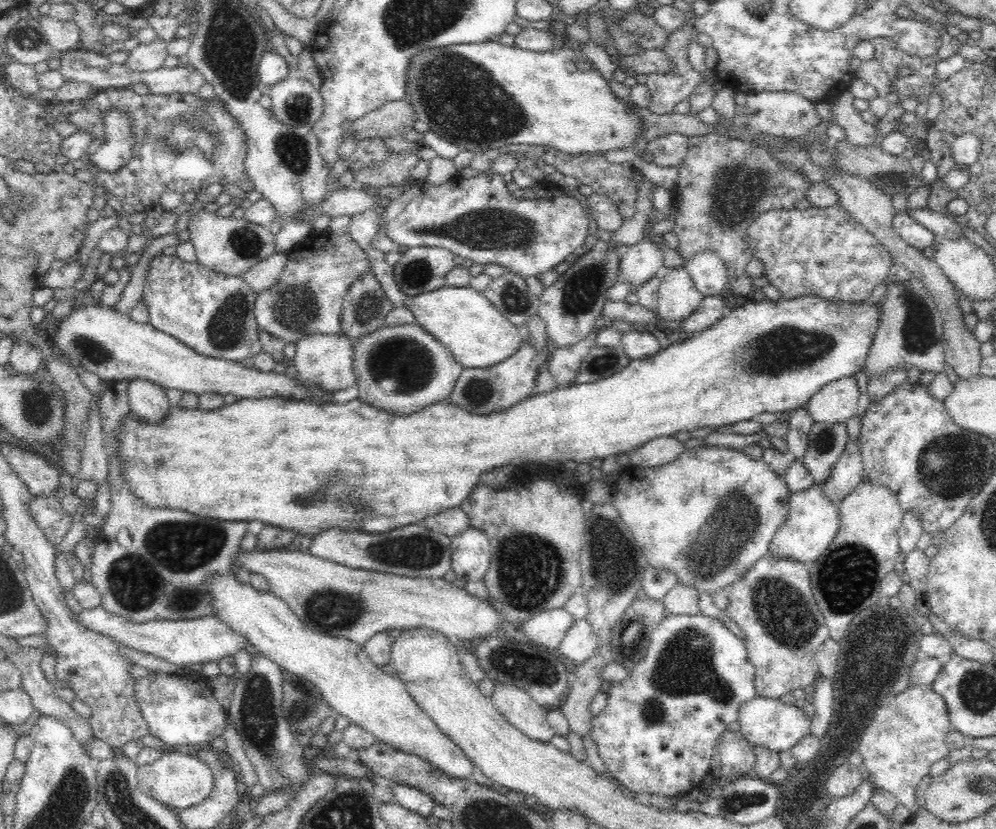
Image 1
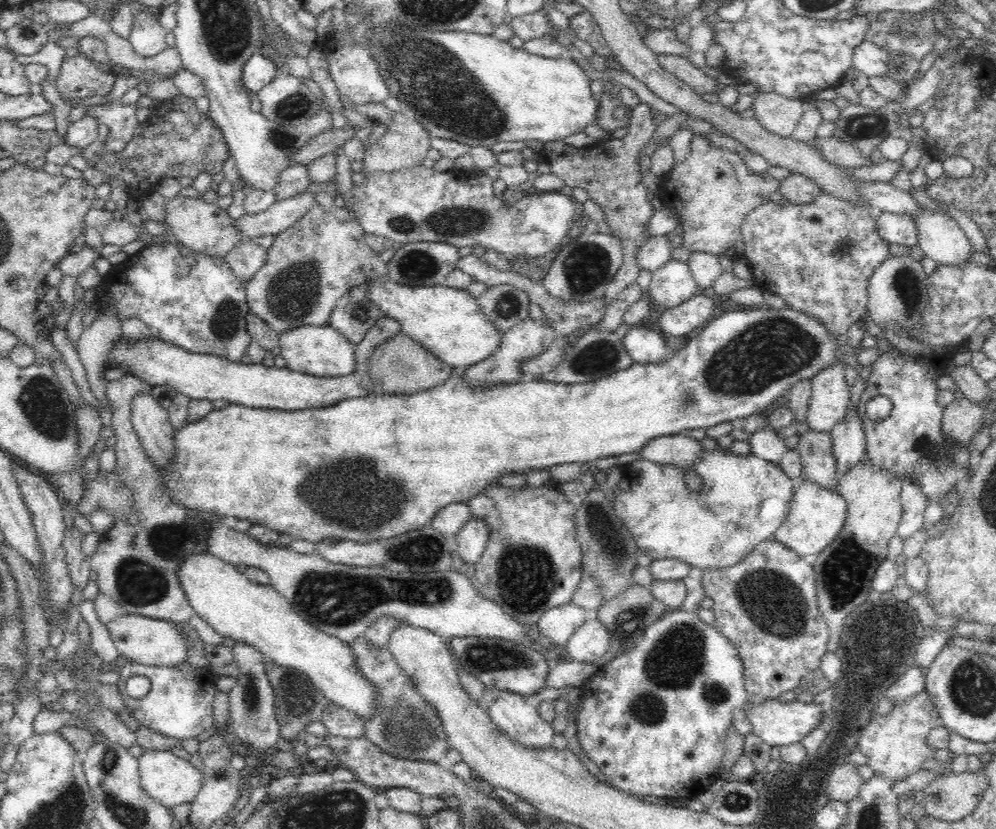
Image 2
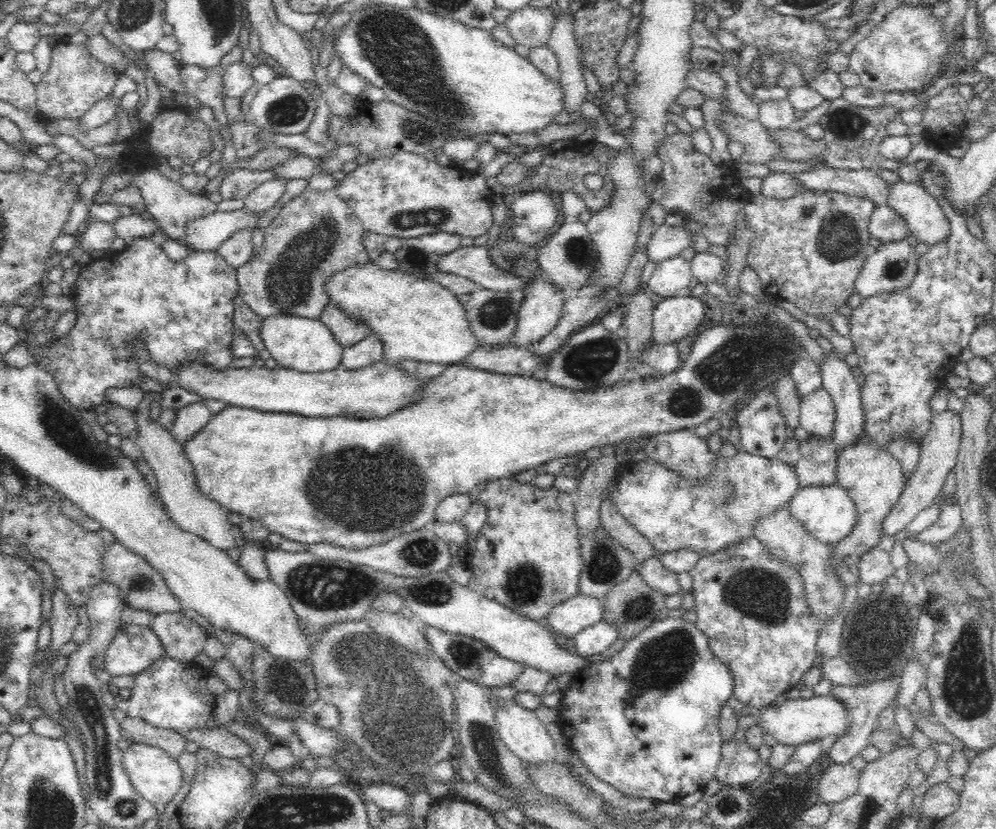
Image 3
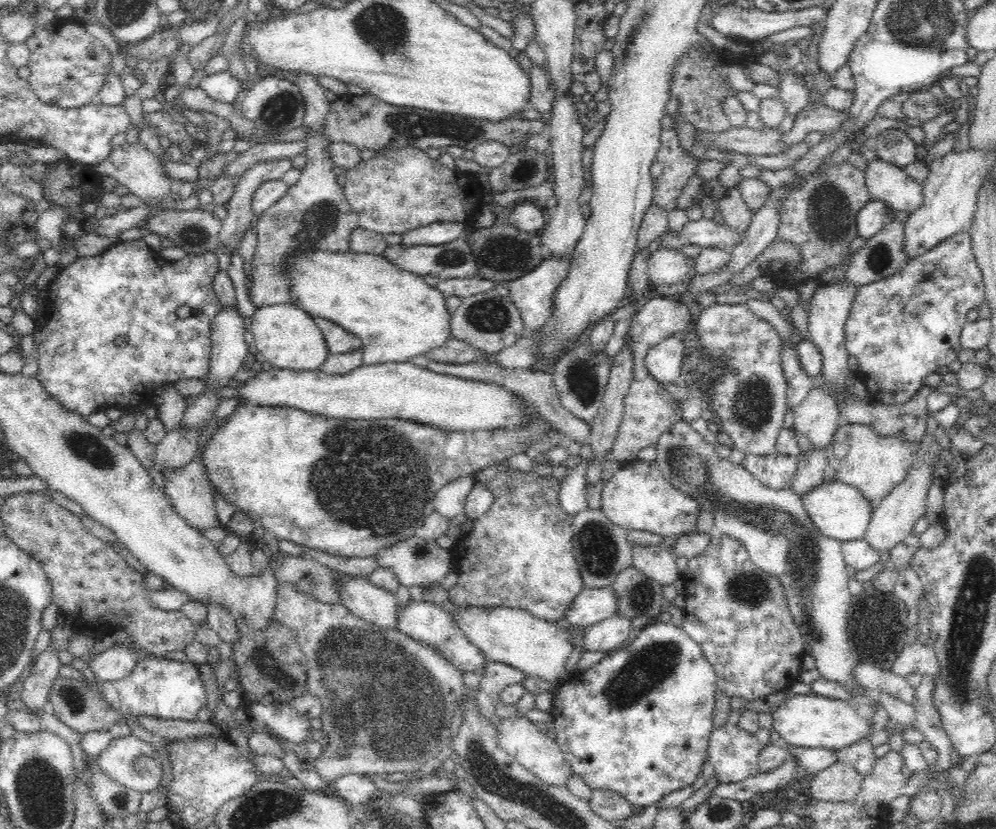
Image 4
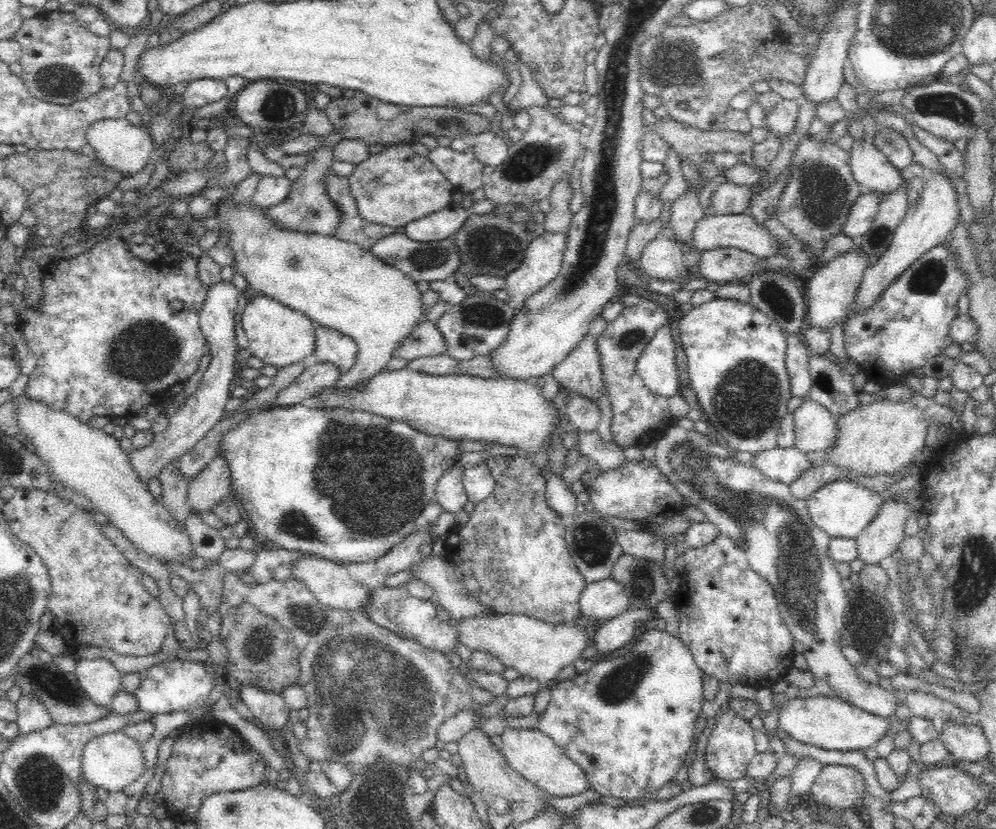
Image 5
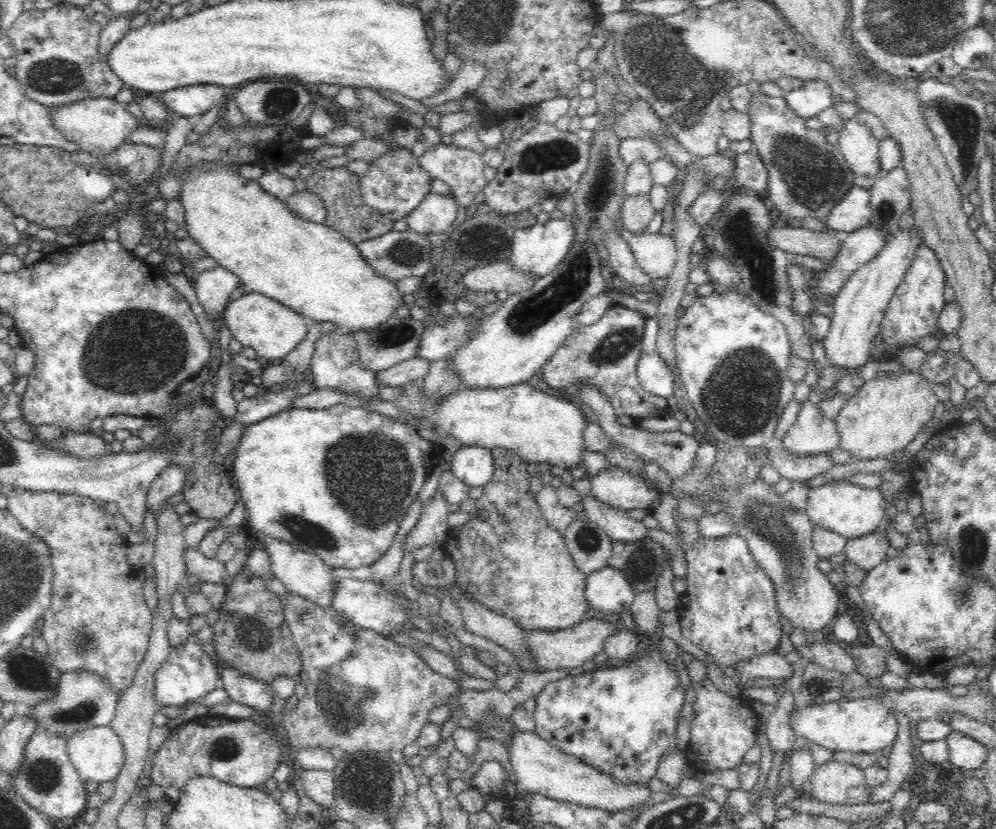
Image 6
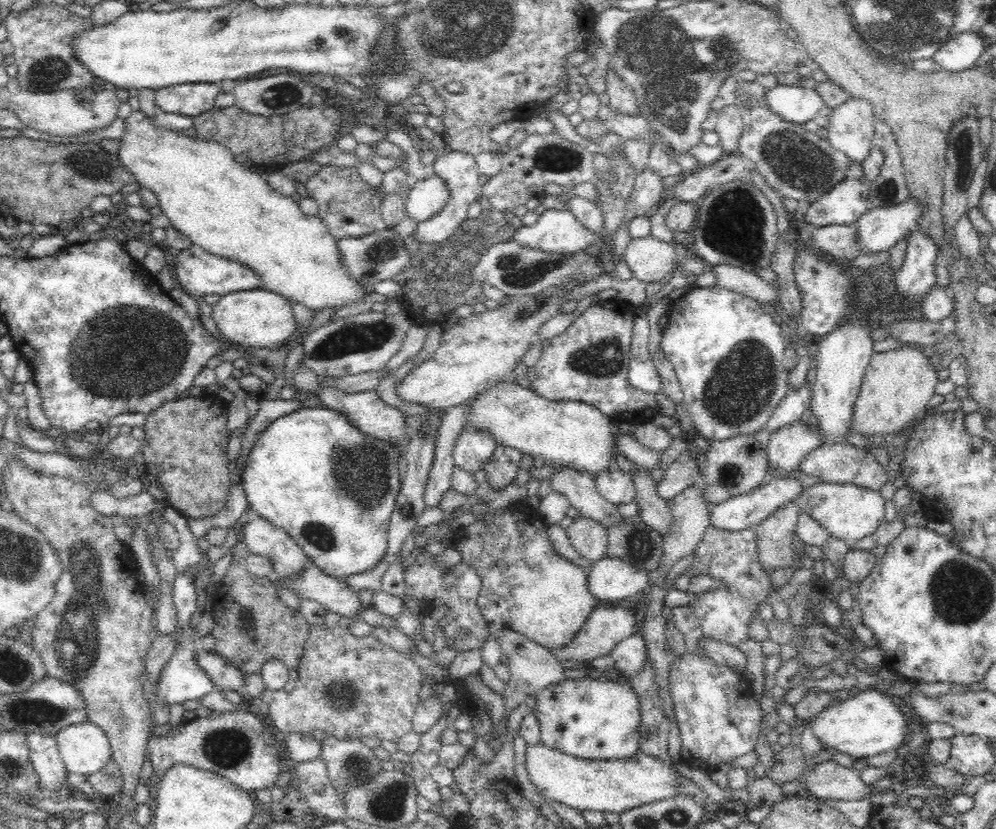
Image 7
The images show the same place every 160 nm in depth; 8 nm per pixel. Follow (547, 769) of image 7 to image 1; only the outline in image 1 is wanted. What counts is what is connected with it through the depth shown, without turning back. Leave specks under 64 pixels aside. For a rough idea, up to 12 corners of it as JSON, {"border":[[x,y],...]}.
{"border":[[494,680],[490,697],[506,721],[531,740],[553,738],[550,711],[529,692]]}

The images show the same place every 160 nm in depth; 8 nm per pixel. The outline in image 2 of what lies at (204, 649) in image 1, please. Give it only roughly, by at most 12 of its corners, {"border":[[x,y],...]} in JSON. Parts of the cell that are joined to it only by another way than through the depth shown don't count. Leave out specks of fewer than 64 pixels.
{"border":[[120,614],[104,626],[121,657],[186,664],[182,624]]}

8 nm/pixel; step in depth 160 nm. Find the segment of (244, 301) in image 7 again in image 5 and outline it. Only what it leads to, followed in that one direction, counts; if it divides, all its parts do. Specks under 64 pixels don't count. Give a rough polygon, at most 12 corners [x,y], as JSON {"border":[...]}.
{"border":[[256,295],[242,312],[249,351],[278,370],[315,354],[315,323]]}

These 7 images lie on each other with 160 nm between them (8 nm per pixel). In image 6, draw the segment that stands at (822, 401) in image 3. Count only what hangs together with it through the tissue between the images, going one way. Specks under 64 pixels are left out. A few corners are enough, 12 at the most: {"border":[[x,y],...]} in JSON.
{"border":[[806,401],[780,445],[798,456],[834,450],[834,417]]}

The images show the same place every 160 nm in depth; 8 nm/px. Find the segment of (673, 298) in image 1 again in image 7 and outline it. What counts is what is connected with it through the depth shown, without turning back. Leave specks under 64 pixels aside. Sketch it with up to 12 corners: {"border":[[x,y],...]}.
{"border":[[632,238],[623,257],[635,278],[665,282],[677,267],[674,246]]}

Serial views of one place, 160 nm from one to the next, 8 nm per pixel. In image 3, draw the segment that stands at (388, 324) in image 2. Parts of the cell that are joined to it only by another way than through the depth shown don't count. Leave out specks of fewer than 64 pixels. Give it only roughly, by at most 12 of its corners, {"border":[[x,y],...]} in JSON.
{"border":[[370,332],[343,347],[341,366],[359,369],[385,360],[383,340]]}

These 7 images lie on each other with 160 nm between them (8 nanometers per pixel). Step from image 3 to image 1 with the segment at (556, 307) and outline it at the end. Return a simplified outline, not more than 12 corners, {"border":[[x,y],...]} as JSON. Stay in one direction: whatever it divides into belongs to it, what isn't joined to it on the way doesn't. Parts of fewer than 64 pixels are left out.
{"border":[[526,341],[496,366],[464,369],[449,401],[476,415],[534,393],[549,356]]}

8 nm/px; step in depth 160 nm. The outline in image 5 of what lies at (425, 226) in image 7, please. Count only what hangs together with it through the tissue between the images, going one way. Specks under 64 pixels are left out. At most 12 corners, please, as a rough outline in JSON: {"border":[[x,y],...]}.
{"border":[[439,146],[427,158],[454,187],[482,188],[484,167],[472,149]]}

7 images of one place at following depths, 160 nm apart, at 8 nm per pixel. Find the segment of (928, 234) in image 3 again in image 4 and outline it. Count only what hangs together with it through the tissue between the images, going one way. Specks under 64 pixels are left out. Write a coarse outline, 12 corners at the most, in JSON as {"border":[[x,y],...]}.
{"border":[[870,162],[871,200],[913,215],[924,203],[922,184],[900,167]]}

